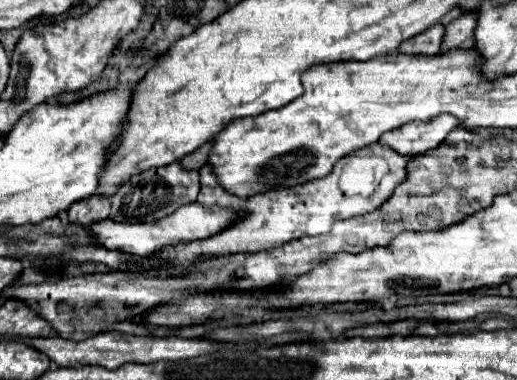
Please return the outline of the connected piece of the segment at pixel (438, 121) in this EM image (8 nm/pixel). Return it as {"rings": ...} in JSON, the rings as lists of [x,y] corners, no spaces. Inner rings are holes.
{"rings":[[[450,114],[436,116],[426,124],[418,124],[418,122],[402,124],[402,128],[396,128],[394,132],[386,132],[386,136],[382,136],[382,140],[378,142],[402,156],[410,156],[410,154],[414,156],[426,152],[428,148],[438,146],[446,138],[446,134],[458,124],[460,122]]]}

